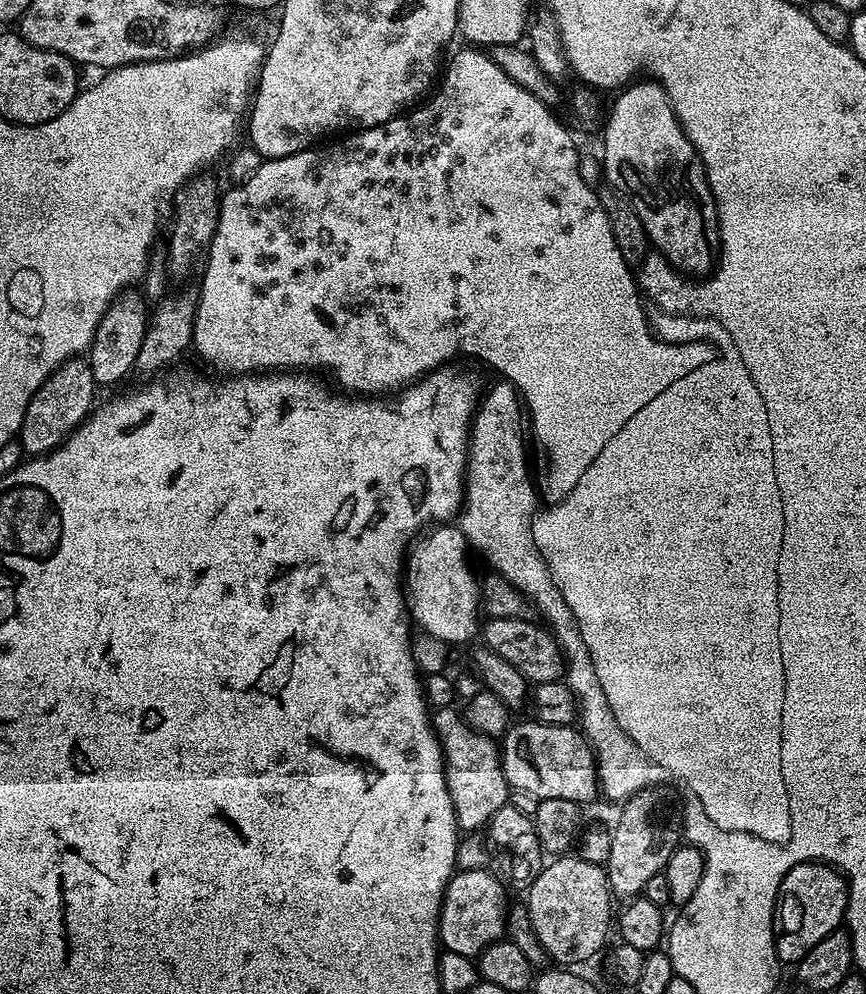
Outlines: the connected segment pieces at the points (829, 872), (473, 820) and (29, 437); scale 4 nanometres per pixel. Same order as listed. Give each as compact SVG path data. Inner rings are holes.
M809 862L796 864L794 870L787 872L780 883L780 893L776 895L776 911L774 913L774 956L777 961L792 960L799 962L805 954L814 950L826 934L837 931L841 927L848 911L848 881L830 864Z
M440 706L431 713L432 728L436 732L436 737L440 740L440 748L444 752L444 773L446 774L446 786L450 790L450 802L454 806L456 815L456 826L461 833L479 833L487 829L490 818L494 818L497 810L502 810L502 806L509 803L510 789L506 782L504 767L500 761L501 745L491 736L483 736L473 730L465 722L463 715L456 712L452 706Z
M73 358L58 366L58 370L54 370L48 381L32 395L24 411L18 439L25 453L34 457L53 452L92 411L97 403L96 391L98 385L87 359Z

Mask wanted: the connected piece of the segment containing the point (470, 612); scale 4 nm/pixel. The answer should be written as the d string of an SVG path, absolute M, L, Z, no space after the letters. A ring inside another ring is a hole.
M448 522L421 535L406 556L407 611L427 635L449 646L464 644L475 636L477 639L482 628L480 580L472 569L471 559L467 538L459 527Z

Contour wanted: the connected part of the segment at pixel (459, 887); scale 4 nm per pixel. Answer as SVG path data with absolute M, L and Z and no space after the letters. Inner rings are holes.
M487 867L469 872L457 871L444 891L439 943L449 952L476 958L496 940L505 939L510 907L507 894L504 881Z

